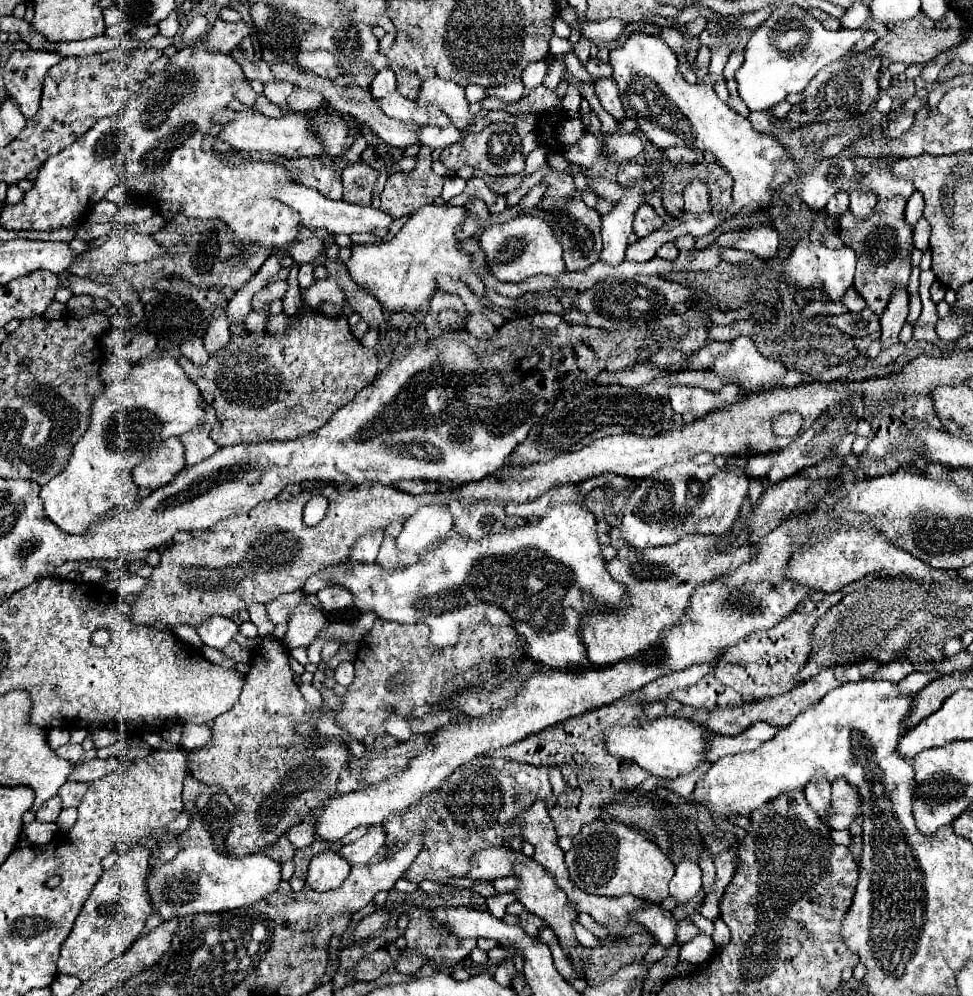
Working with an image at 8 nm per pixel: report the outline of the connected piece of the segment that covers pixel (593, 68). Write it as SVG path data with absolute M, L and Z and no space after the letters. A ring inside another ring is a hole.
M589 59L585 69L587 69L587 73L589 73L593 79L603 79L603 77L611 77L611 75L613 75L609 63L603 63L603 61L599 61L599 59Z

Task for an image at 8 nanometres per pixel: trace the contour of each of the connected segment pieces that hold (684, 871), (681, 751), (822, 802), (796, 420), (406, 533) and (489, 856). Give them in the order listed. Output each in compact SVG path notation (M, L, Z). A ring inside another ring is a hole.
M683 859L675 865L675 875L669 883L671 897L677 899L677 903L687 903L693 899L701 889L701 867L693 859Z
M659 717L655 721L647 721L637 727L609 727L603 733L603 743L609 755L619 757L621 761L637 763L647 773L661 777L661 779L675 779L679 775L691 773L699 767L705 751L705 739L711 733L701 725L683 719L683 717Z
M811 779L807 785L805 785L805 797L809 801L809 805L813 807L813 811L825 819L827 811L829 811L829 803L831 803L831 783L827 779Z
M779 415L779 419L773 421L773 431L777 435L793 437L801 429L801 417L799 415Z
M425 505L411 515L397 537L397 547L403 551L421 553L443 541L453 529L453 515L447 505Z
M507 847L485 849L485 851L479 851L477 855L473 855L473 863L469 867L467 877L469 879L483 879L483 881L507 877L511 873L511 867L515 861L517 861L517 857Z

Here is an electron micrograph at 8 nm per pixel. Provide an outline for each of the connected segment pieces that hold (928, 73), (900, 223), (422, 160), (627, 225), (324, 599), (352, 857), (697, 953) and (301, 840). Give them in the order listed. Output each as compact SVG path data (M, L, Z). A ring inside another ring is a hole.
M927 63L925 65L925 69L923 69L923 73L921 73L921 79L925 81L925 83L933 83L935 79L937 79L937 75L939 75L939 71L941 71L941 65L939 63Z
M899 195L893 199L877 201L873 215L869 219L855 219L847 209L839 217L839 237L841 241L857 253L857 273L855 273L855 291L861 293L865 301L871 301L871 311L881 315L889 303L895 287L907 287L911 273L911 227L905 223L905 199Z
M421 145L417 155L417 167L409 175L391 175L381 193L381 209L393 219L411 215L419 207L431 205L441 189L443 177L431 169L431 147Z
M641 183L627 187L623 197L615 203L613 211L601 217L601 235L603 235L603 253L601 261L617 265L625 259L627 237L633 231L635 211L643 205L645 189Z
M339 585L323 587L321 591L317 591L317 599L319 599L323 611L327 611L327 613L341 611L341 609L347 609L347 607L353 605L351 593L345 587L339 587Z
M373 825L367 829L367 833L357 839L355 843L341 847L339 853L349 861L349 863L369 863L379 849L385 845L385 829L381 825Z
M699 933L697 937L687 941L679 949L679 961L687 961L691 965L701 965L705 959L711 957L713 949L715 949L713 939L709 935L705 935L705 933Z
M297 823L293 829L287 831L287 839L293 843L295 849L311 845L313 843L313 825L309 825L309 823Z

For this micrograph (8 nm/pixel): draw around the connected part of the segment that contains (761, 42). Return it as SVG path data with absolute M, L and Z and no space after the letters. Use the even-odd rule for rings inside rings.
M781 5L755 31L745 47L745 63L737 71L739 97L751 111L767 111L791 93L801 93L819 69L843 57L861 37L863 29L827 31L807 9L799 5ZM767 41L779 41L775 45Z

